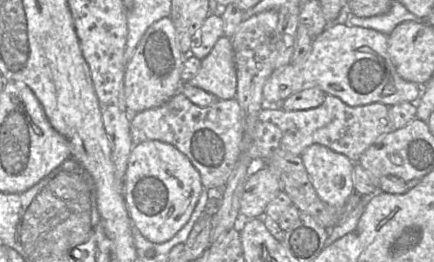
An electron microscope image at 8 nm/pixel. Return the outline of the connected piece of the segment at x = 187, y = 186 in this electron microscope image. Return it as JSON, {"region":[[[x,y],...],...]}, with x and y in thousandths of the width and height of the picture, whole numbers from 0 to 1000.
{"region":[[[364,534],[309,550],[283,748],[306,859],[339,916],[359,931],[392,916],[438,840],[468,729],[456,649],[406,561]]]}

